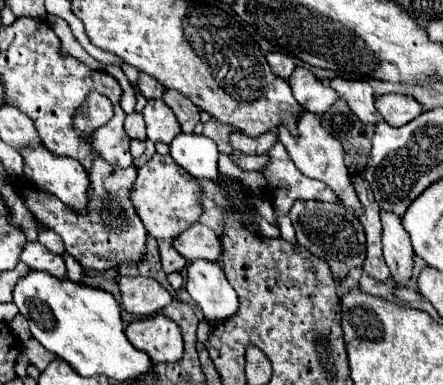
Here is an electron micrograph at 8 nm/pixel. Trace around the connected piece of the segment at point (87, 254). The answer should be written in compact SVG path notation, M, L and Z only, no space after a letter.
M97 159L93 163L93 171L89 173L91 189L89 189L87 215L73 215L73 211L67 205L63 205L59 199L53 199L53 195L45 195L43 191L35 189L29 183L19 187L19 191L29 211L35 217L39 217L39 221L43 221L45 225L49 225L61 235L65 243L65 251L69 255L73 255L87 269L105 271L109 267L117 267L119 263L137 261L145 253L147 231L129 201L129 189L135 177L137 177L135 167L121 169L105 163L103 159Z

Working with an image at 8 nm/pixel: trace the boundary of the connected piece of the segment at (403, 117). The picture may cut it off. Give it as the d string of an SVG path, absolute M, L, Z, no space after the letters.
M381 95L377 97L375 107L381 117L393 127L401 127L423 113L423 107L417 103L417 99L407 95Z

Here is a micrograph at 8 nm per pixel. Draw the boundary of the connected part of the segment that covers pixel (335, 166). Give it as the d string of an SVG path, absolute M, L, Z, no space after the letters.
M303 111L301 113L301 119L297 121L297 131L299 135L291 135L283 125L277 127L277 133L279 133L279 141L285 145L289 157L293 159L293 163L297 165L297 169L311 177L311 179L319 179L319 181L325 181L343 201L343 205L347 207L347 211L351 211L353 215L361 215L363 213L363 207L357 199L357 193L351 185L351 175L345 167L345 161L343 161L343 147L337 139L333 139L323 127L321 127L321 121L317 115L309 113L309 111Z

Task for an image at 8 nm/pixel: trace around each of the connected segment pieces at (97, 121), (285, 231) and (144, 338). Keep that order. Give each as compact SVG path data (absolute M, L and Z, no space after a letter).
M91 93L83 107L75 115L75 127L81 137L89 137L89 133L101 125L105 125L113 117L111 101L99 93Z
M289 215L276 217L276 218L278 221L277 227L280 230L281 237L293 245L298 245L296 236L295 236L295 229L293 227L293 223Z
M165 315L143 317L127 325L127 339L135 349L141 349L153 363L175 363L183 357L181 329Z

